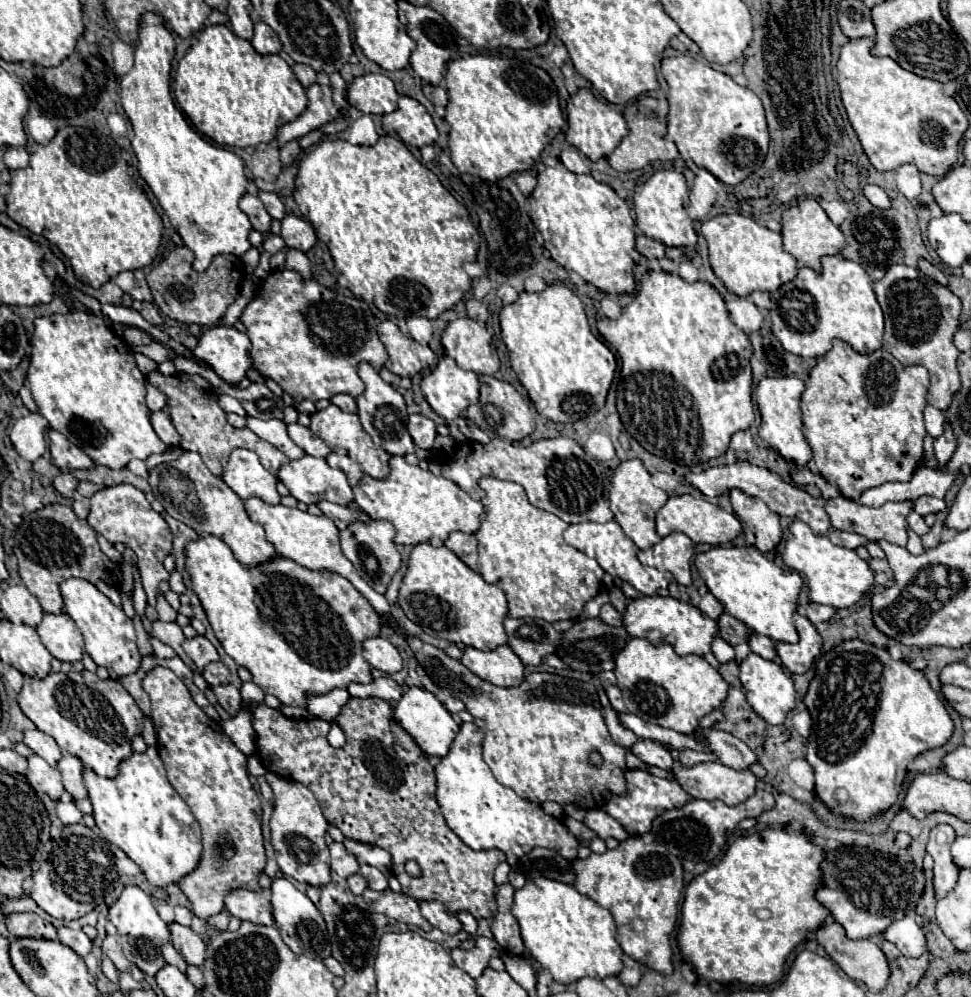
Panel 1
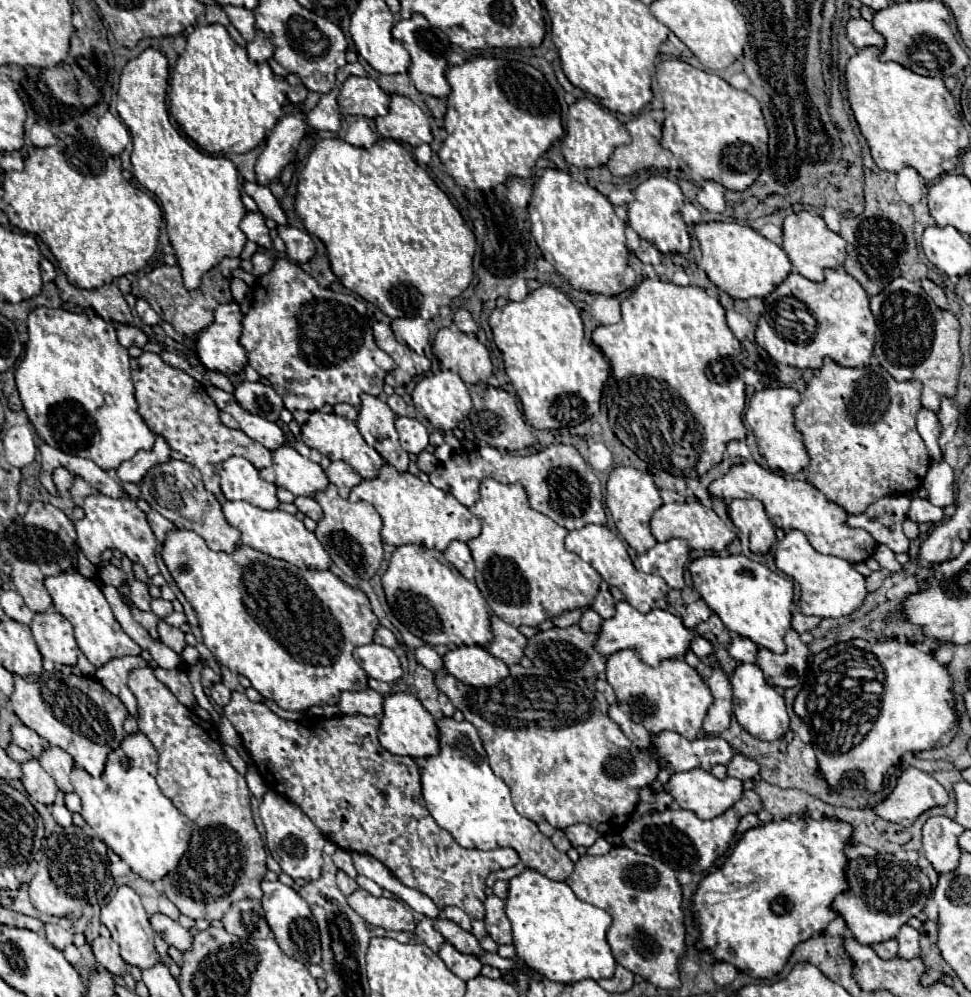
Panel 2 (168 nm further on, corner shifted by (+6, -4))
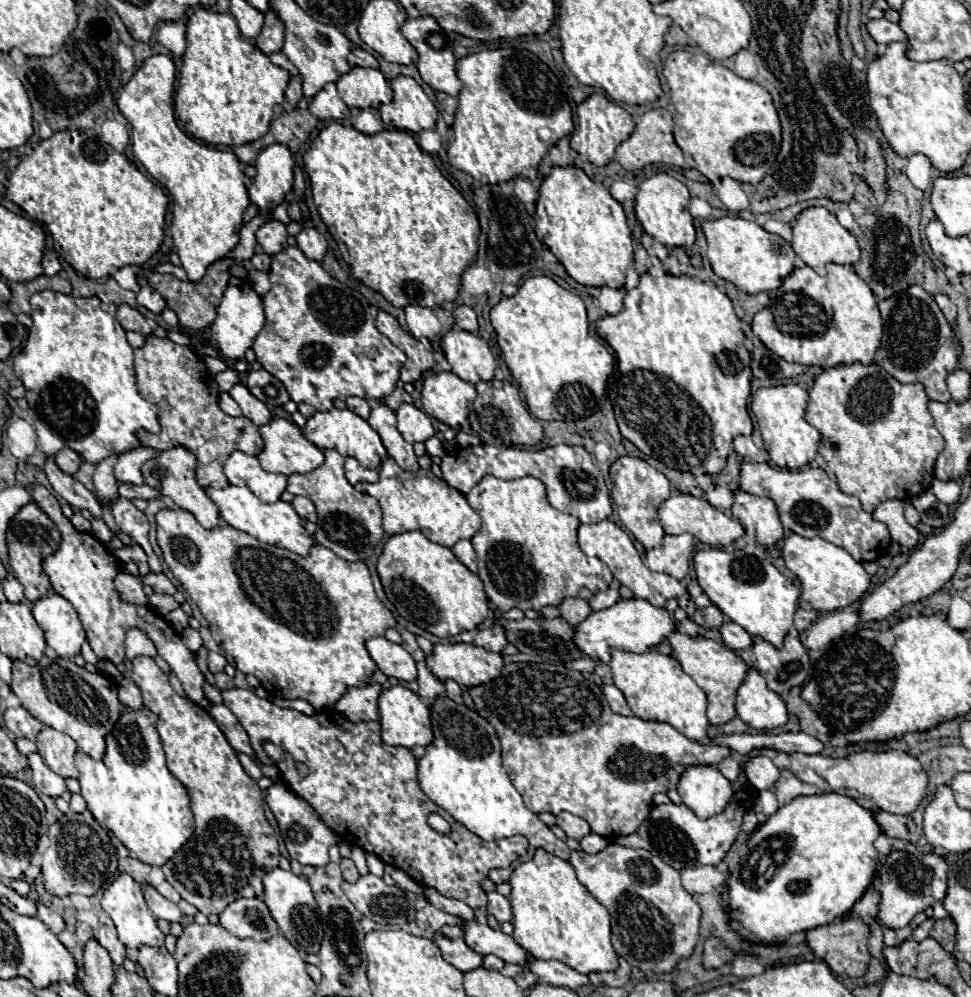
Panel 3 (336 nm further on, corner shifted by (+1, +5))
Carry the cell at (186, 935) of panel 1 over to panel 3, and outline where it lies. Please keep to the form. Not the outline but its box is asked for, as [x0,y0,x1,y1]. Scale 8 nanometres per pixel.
[144,886,184,922]

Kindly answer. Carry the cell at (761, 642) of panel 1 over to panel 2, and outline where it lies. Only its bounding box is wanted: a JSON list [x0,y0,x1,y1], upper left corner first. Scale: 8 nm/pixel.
[727,633,757,663]

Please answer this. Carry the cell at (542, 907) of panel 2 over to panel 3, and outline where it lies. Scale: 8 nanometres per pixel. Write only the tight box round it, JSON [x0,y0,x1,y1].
[510,848,618,974]

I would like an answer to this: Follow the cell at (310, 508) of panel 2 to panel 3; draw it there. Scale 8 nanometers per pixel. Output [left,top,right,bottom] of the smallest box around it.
[292,496,318,522]

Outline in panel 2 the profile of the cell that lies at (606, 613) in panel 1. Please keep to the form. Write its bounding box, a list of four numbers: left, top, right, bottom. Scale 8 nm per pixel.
[577,607,603,633]

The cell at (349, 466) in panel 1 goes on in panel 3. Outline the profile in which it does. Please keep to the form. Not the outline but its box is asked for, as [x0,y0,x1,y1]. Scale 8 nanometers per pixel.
[346,458,378,484]

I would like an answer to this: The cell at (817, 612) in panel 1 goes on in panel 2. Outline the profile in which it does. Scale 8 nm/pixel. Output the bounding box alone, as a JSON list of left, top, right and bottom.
[791,613,819,633]

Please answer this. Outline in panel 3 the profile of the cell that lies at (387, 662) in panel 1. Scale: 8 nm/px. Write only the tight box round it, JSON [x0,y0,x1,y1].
[366,636,416,682]

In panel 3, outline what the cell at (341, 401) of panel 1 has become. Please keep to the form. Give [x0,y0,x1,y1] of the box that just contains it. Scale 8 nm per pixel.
[346,396,370,420]

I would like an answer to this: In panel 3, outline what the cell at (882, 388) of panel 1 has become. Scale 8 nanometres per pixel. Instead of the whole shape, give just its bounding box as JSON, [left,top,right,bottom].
[806,364,944,512]

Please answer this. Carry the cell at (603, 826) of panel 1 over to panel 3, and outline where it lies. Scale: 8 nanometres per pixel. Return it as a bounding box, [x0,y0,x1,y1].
[556,812,592,840]

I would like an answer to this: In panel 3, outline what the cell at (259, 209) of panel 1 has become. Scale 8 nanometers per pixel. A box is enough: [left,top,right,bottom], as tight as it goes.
[256,220,288,254]

